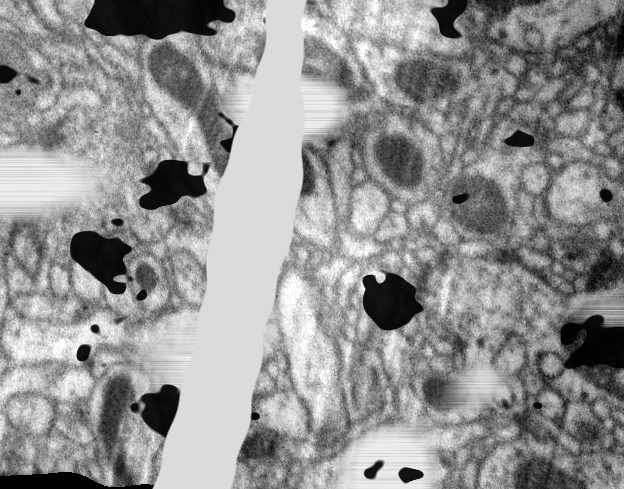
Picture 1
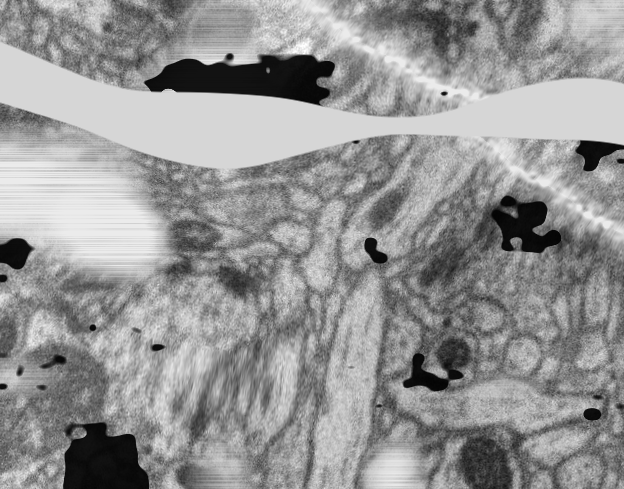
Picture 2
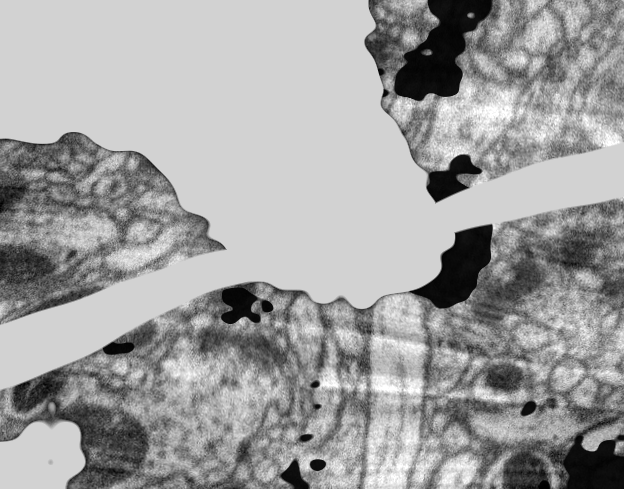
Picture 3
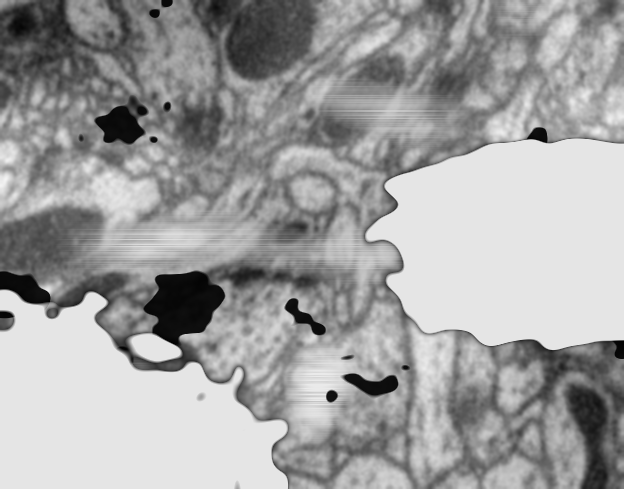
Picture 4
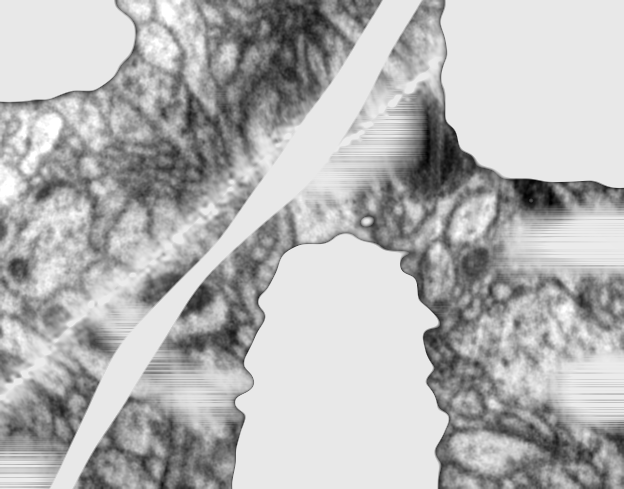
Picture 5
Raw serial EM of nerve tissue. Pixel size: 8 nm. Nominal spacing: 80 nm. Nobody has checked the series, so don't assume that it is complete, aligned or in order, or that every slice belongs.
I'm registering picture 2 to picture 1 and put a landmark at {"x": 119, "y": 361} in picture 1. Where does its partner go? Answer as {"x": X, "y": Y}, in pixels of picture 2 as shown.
{"x": 482, "y": 429}

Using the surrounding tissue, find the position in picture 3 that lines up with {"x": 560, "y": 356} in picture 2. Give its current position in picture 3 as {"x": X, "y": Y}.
{"x": 600, "y": 372}

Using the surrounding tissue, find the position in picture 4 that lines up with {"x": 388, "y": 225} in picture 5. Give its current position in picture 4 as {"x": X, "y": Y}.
{"x": 391, "y": 161}

